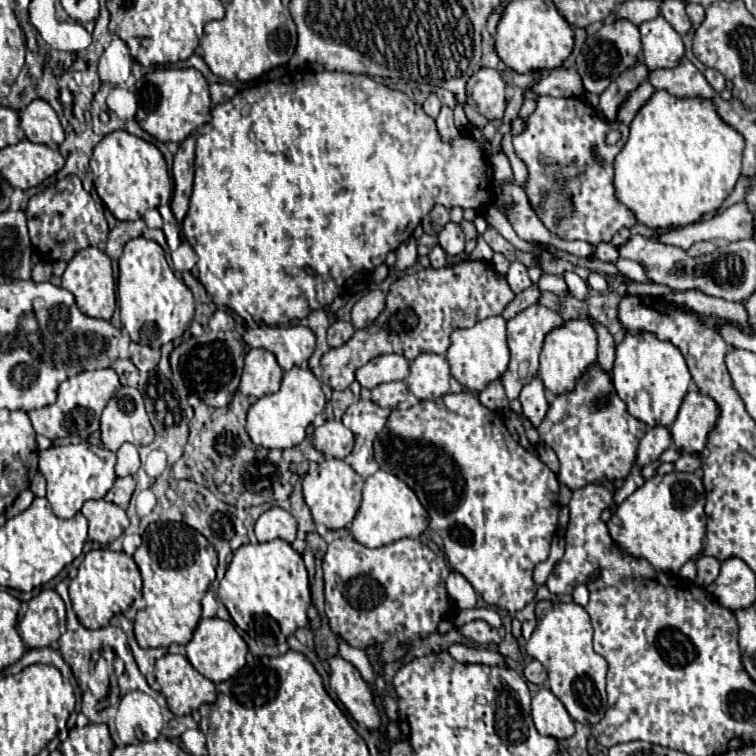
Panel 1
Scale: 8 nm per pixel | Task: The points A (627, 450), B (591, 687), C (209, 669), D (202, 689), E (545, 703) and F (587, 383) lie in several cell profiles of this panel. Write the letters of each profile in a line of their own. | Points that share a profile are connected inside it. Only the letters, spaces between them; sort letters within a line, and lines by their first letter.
A F
B
C
D
E

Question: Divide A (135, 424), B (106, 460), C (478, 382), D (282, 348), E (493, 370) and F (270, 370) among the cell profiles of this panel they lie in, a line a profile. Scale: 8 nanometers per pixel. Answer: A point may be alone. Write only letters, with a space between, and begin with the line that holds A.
A
B
C E
D
F

